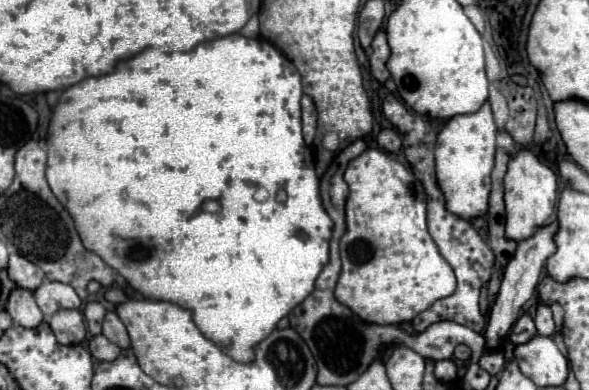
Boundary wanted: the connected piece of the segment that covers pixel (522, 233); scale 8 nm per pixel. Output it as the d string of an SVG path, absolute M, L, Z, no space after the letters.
M522 150L508 162L508 172L504 176L504 200L506 200L506 236L510 240L522 242L530 238L540 226L548 222L556 206L556 190L558 190L558 176L554 170L542 162L536 154Z

